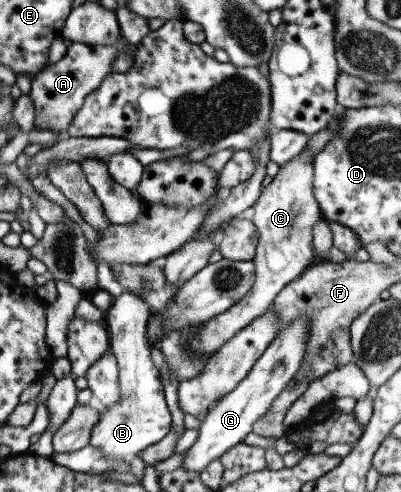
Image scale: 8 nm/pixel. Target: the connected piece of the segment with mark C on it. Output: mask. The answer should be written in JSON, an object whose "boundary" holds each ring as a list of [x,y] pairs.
{"boundary":[[[304,150],[292,157],[279,168],[273,181],[263,188],[260,198],[255,202],[252,222],[259,230],[259,243],[255,257],[256,279],[252,288],[226,312],[208,320],[201,329],[188,339],[188,347],[194,353],[212,355],[223,347],[249,323],[261,317],[272,305],[275,296],[294,279],[297,279],[315,259],[313,245],[314,225],[321,219],[319,202],[313,195],[314,157],[302,156]]]}

